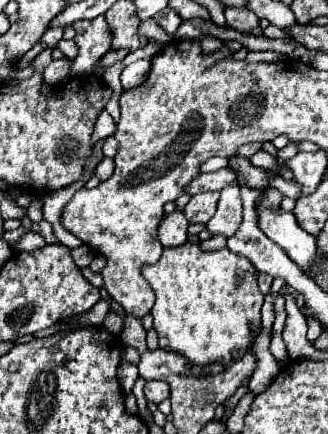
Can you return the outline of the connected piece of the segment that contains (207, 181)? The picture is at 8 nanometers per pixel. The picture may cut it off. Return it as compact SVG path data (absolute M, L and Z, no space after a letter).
M220 169L214 173L198 173L198 177L194 177L184 191L188 195L206 193L206 191L220 191L228 183L236 183L236 175L230 169Z

